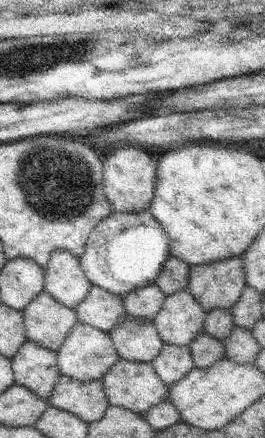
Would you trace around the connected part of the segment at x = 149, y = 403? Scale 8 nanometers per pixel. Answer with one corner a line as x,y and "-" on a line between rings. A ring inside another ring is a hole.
119,358
102,381
108,403
134,413
146,413
150,407
160,405
168,397
169,388
156,375
151,362
140,363

